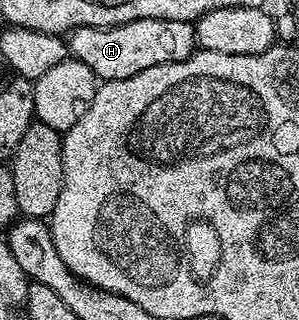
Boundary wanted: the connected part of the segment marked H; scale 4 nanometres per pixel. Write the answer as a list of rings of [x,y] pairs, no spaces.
[[[139,19],[117,27],[78,27],[66,42],[71,58],[88,66],[100,81],[126,81],[151,67],[167,67],[191,59],[198,50],[195,26],[169,19]]]

